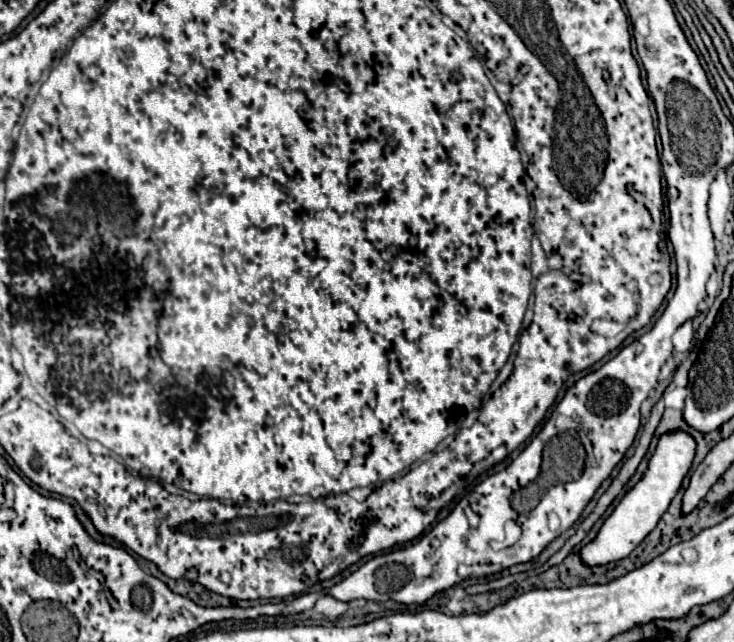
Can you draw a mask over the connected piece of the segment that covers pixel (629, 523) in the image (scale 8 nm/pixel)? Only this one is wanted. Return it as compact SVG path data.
M674 429L660 435L656 451L650 457L642 479L622 497L622 501L616 505L610 517L602 523L598 535L580 549L582 563L586 567L600 567L628 557L632 549L636 549L636 545L640 545L640 541L644 541L644 537L658 525L660 517L668 509L676 491L680 489L686 473L690 471L694 455L696 455L696 441L690 433Z

